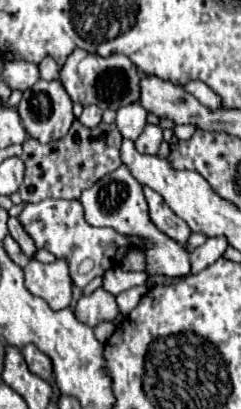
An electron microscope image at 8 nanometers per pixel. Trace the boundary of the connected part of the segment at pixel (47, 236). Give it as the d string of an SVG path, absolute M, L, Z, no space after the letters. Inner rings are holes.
M46 198L36 204L26 204L18 218L38 248L46 248L56 258L66 258L66 262L70 264L70 278L78 288L84 288L94 276L102 276L106 270L118 266L130 248L144 248L144 240L138 236L124 236L112 228L106 226L98 228L88 224L80 200ZM116 242L122 242L122 246L118 246ZM84 258L90 258L94 262L94 268L82 276L78 272L78 266Z

